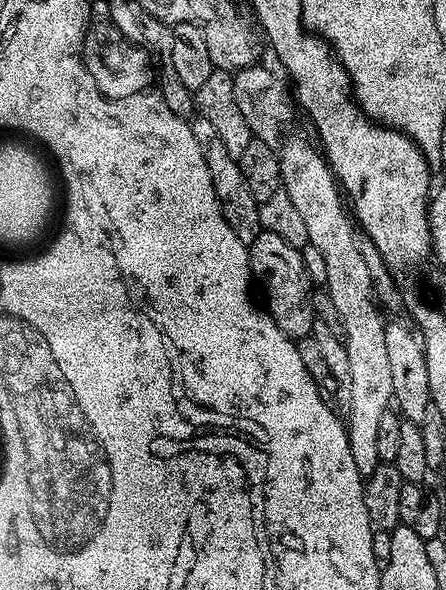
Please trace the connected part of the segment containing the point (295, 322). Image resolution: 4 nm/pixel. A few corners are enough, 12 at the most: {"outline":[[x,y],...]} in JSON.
{"outline":[[260,230],[249,245],[262,303],[296,342],[317,317],[302,251]]}

